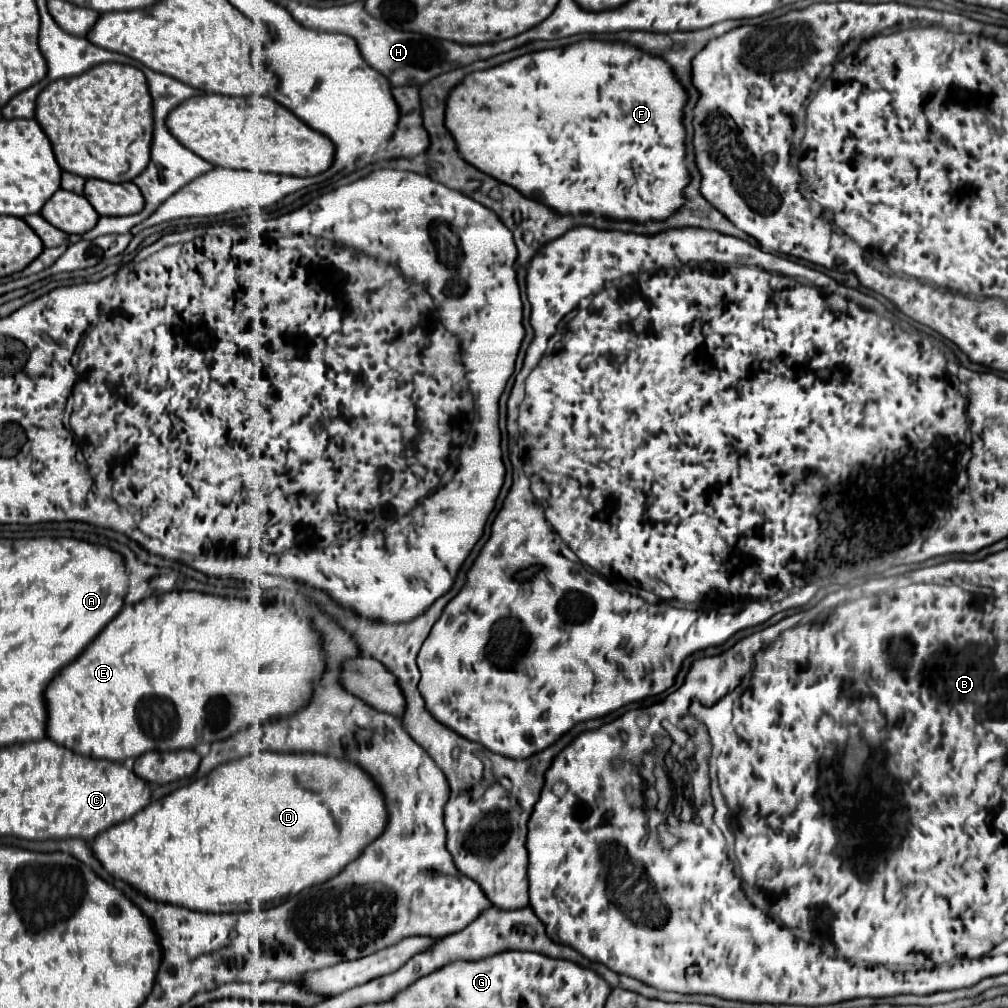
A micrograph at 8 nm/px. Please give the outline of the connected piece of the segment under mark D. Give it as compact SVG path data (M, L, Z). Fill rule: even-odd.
M254 752L240 760L232 760L220 764L204 778L194 780L188 786L174 790L172 794L150 802L142 812L132 816L130 820L108 828L98 834L94 840L94 854L102 862L102 866L114 876L130 882L134 888L144 892L152 900L170 902L176 906L184 906L198 912L244 912L244 910L266 910L270 906L278 906L288 896L298 894L304 888L324 884L332 876L336 876L350 860L362 854L366 844L372 844L386 824L386 804L382 804L382 792L378 792L378 784L366 776L358 768L358 764L350 764L348 760L334 760L334 756L318 756L312 752L290 754L290 752Z

